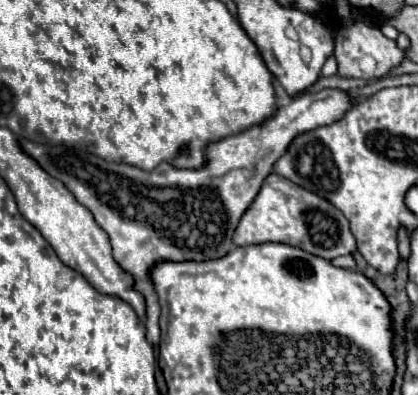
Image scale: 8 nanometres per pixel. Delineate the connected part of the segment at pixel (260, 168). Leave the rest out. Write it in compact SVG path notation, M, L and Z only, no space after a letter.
M323 89L313 95L299 95L289 105L279 107L275 115L267 117L263 123L253 125L237 135L225 137L221 141L209 143L203 151L205 163L201 169L175 169L171 163L161 163L153 171L143 171L133 165L125 163L107 163L99 159L93 153L67 149L67 147L53 147L53 145L39 145L29 139L19 137L19 147L23 153L27 153L31 159L35 159L51 177L63 181L63 185L75 195L75 199L85 205L95 221L107 231L111 245L113 245L113 257L115 261L135 277L135 289L141 291L147 299L147 341L151 345L159 343L159 301L157 293L153 289L153 283L149 281L149 269L153 263L161 259L169 261L207 261L207 259L219 259L227 255L233 249L233 231L241 219L241 215L247 211L251 201L257 197L263 179L271 173L273 163L285 153L287 145L293 137L299 133L311 131L319 125L329 125L343 117L343 113L351 107L351 99L345 91L339 89Z

